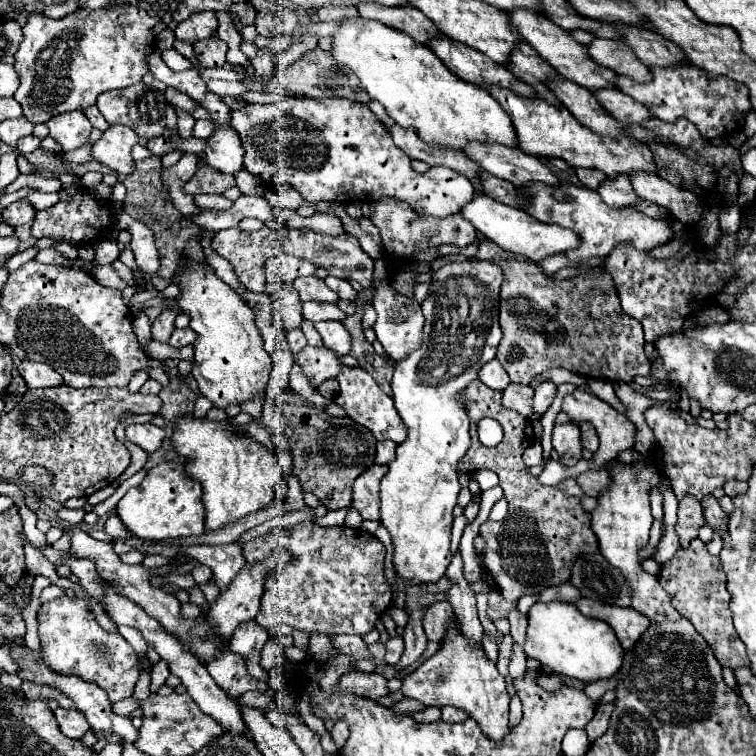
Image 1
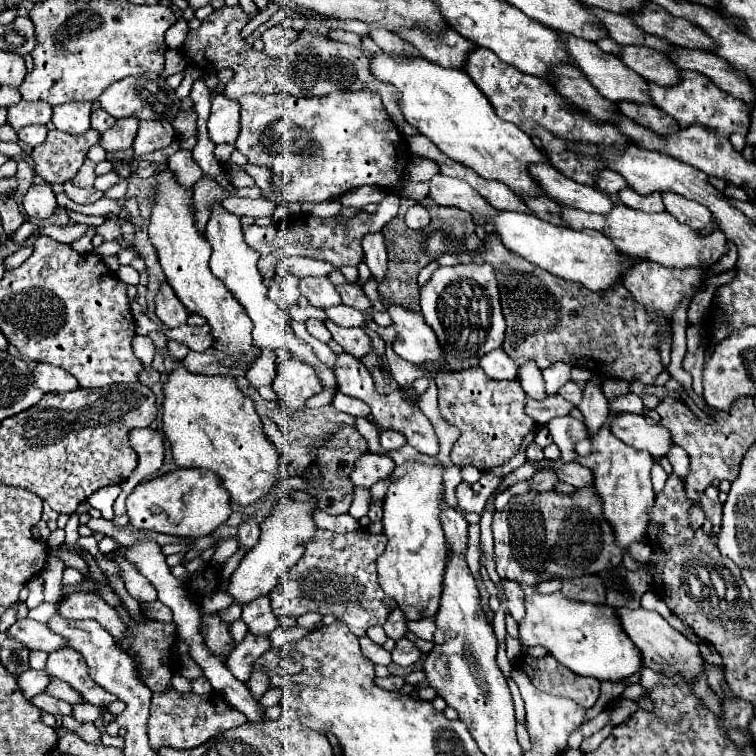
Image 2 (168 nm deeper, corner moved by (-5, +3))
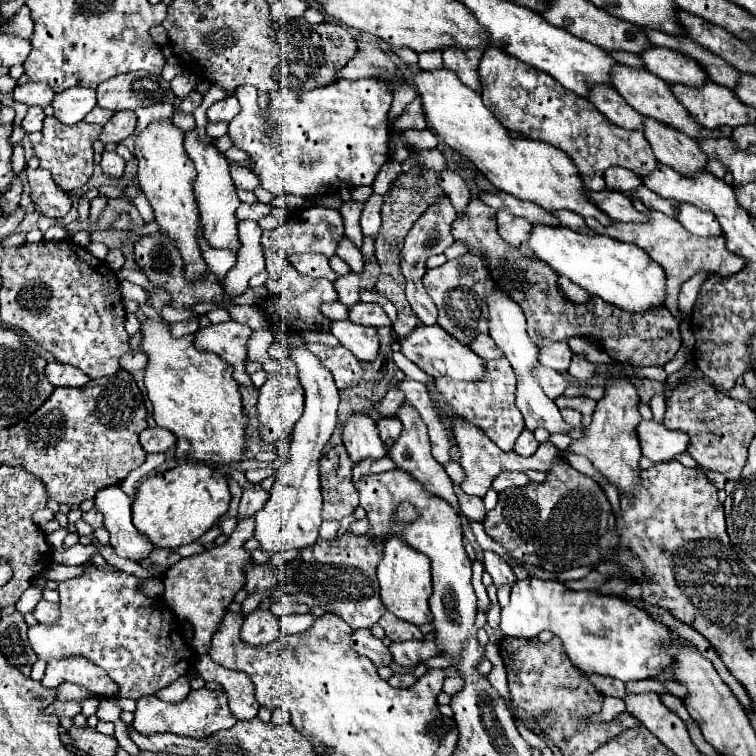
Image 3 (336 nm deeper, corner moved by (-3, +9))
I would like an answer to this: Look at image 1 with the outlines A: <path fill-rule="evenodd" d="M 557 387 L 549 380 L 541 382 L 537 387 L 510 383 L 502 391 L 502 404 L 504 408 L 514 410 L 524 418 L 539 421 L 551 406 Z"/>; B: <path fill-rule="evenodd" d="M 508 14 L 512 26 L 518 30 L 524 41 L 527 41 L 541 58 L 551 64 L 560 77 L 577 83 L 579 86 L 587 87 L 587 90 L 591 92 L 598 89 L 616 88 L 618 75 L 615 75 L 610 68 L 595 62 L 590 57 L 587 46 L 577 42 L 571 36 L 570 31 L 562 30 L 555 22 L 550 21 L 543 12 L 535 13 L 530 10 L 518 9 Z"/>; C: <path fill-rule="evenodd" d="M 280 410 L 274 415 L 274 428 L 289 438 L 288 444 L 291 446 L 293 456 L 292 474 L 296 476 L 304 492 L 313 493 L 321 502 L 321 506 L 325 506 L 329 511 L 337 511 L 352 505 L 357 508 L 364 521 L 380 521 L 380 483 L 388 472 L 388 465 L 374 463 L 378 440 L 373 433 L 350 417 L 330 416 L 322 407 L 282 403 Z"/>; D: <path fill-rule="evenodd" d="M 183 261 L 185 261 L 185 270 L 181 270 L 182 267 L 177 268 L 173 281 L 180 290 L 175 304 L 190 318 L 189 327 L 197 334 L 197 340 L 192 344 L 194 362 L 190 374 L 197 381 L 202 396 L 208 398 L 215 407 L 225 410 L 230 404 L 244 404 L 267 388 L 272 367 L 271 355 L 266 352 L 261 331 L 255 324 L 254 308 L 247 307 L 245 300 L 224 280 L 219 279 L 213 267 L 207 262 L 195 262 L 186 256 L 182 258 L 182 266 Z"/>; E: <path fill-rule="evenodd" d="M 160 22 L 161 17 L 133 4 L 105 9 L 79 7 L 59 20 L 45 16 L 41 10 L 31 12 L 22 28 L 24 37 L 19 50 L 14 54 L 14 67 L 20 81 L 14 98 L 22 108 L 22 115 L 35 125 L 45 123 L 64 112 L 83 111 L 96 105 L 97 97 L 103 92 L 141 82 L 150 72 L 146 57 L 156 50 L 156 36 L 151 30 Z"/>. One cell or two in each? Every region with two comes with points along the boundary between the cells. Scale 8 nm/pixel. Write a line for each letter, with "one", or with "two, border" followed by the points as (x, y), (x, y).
A: two, border (534, 387), (532, 398), (533, 413), (530, 416), (531, 418)
B: one
C: two, border (374, 463), (352, 482), (352, 504)
D: one
E: one

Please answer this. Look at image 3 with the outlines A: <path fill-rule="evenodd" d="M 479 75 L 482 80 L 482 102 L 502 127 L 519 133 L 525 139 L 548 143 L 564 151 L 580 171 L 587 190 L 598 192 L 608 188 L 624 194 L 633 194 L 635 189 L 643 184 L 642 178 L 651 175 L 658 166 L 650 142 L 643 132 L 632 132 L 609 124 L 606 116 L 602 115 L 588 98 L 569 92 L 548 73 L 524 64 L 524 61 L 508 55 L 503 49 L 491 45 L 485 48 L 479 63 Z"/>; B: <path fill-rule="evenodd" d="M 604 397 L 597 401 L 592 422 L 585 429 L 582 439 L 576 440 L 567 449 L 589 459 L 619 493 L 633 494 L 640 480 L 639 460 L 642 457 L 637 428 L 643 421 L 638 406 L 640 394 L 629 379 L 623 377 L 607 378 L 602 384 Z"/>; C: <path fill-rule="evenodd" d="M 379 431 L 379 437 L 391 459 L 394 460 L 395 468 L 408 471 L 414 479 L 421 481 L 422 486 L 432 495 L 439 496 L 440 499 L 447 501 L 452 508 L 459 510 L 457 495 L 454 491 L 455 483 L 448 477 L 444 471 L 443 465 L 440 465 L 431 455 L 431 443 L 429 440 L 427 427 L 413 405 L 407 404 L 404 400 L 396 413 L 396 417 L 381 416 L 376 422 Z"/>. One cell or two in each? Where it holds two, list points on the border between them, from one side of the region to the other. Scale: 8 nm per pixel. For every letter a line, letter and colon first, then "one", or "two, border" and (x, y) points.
A: two, border (641, 178), (629, 168), (614, 165), (610, 166), (603, 173), (605, 187)
B: one
C: two, border (396, 416), (401, 422), (401, 432), (388, 450)

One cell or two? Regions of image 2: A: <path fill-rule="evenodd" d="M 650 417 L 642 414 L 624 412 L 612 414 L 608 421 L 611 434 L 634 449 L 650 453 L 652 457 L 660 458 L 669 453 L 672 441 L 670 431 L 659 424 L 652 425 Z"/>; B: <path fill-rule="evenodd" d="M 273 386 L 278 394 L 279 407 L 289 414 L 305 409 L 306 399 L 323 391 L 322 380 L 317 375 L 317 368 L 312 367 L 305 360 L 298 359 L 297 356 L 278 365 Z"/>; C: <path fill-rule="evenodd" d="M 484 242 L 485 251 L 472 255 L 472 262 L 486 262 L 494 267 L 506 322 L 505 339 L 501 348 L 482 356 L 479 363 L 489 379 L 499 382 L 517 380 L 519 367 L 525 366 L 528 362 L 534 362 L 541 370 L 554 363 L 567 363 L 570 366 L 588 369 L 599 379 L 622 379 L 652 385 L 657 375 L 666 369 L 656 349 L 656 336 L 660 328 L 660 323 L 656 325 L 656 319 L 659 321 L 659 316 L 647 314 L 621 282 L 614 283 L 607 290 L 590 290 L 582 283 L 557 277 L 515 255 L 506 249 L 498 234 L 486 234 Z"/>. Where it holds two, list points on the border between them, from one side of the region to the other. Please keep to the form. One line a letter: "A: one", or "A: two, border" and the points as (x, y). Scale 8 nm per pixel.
A: one
B: one
C: two, border (500, 348), (509, 358), (518, 368)

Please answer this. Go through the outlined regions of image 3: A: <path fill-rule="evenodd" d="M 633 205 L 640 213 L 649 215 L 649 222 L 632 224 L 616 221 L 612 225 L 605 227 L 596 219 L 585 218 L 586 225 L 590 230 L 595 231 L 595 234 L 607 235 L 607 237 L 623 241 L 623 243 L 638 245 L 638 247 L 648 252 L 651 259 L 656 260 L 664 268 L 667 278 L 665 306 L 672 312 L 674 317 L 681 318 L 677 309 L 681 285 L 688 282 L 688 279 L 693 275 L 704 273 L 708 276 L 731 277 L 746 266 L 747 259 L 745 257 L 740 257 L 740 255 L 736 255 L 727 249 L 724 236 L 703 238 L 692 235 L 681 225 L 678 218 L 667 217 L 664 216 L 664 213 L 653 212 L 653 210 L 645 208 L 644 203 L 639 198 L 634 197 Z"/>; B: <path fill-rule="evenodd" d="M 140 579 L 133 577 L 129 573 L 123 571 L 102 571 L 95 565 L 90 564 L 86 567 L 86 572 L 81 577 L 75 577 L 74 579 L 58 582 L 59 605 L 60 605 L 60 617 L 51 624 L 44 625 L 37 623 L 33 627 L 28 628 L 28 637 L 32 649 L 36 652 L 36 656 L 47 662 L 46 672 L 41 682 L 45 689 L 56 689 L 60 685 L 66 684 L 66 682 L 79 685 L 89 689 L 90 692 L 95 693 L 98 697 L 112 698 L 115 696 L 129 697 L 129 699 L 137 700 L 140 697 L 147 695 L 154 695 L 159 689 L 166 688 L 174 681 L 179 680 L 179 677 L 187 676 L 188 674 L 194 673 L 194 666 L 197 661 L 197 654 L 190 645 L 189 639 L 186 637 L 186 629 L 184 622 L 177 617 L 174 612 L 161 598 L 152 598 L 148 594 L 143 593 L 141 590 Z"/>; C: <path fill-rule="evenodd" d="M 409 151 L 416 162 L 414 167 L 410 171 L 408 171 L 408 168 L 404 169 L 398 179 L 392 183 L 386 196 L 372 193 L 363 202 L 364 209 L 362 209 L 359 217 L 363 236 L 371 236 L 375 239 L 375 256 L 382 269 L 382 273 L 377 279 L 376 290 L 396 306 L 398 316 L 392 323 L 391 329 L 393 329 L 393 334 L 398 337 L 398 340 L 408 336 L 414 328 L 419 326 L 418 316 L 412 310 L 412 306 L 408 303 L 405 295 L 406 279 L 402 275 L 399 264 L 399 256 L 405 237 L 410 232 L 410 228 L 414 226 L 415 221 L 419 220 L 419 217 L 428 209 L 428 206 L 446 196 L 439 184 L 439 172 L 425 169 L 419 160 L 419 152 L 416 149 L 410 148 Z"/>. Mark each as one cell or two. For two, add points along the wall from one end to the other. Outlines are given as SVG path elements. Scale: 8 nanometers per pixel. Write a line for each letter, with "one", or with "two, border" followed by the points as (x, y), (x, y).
A: one
B: two, border (47, 662), (72, 655), (83, 656), (99, 666), (116, 684), (117, 695)
C: two, border (385, 196), (380, 207), (380, 226), (374, 238)

